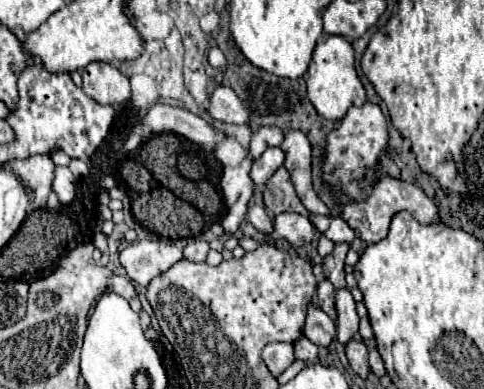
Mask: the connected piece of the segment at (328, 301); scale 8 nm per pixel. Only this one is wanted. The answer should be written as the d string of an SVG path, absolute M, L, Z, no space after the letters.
M327 279L317 283L317 297L319 297L319 307L335 321L337 319L337 311L335 311L335 287Z

